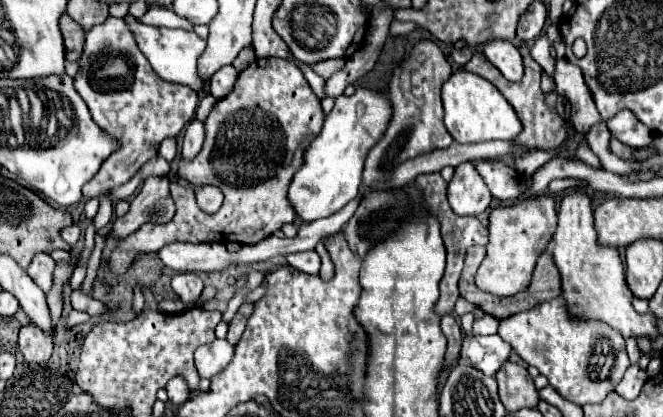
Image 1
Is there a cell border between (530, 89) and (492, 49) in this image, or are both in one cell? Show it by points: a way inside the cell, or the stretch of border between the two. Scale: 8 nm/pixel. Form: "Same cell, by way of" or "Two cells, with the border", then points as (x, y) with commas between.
Two cells, with the border (481, 49), (486, 59), (492, 65), (495, 65), (508, 81), (518, 82), (523, 79), (524, 74), (523, 58), (517, 48), (518, 44)

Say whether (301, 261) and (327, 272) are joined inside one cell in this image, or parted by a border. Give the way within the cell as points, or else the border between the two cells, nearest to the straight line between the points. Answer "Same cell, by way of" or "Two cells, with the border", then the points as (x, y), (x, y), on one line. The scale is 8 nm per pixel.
Two cells, with the border (315, 250), (321, 257), (321, 268), (318, 274)

